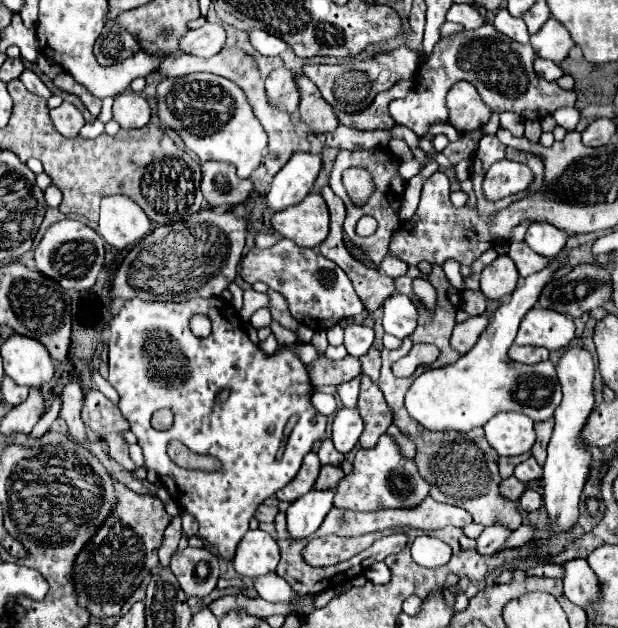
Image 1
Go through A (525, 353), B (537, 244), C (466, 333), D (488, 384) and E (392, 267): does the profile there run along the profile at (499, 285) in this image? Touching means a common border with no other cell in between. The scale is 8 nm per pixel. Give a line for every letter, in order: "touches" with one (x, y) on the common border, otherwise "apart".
A: apart
B: apart
C: apart
D: touches (512, 292)
E: apart

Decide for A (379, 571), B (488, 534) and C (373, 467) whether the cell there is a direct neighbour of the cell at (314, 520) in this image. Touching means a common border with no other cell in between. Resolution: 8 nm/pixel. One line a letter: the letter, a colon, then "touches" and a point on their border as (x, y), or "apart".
A: apart
B: apart
C: touches (332, 498)

